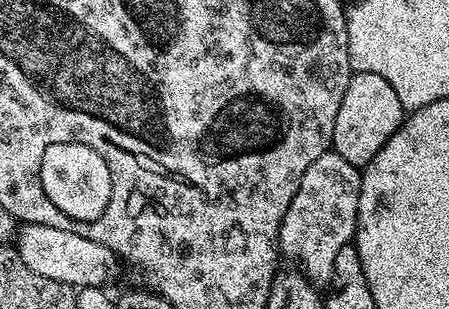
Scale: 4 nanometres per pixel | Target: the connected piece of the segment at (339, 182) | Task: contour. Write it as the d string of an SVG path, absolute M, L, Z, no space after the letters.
M327 151L307 166L307 174L303 174L299 190L291 198L291 206L287 206L277 247L282 257L294 256L301 263L300 271L312 284L328 285L335 270L335 254L356 237L360 193L358 165L347 162L339 153Z

